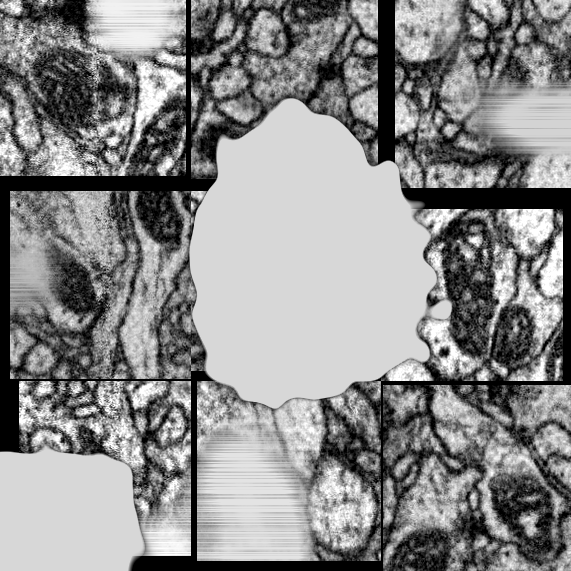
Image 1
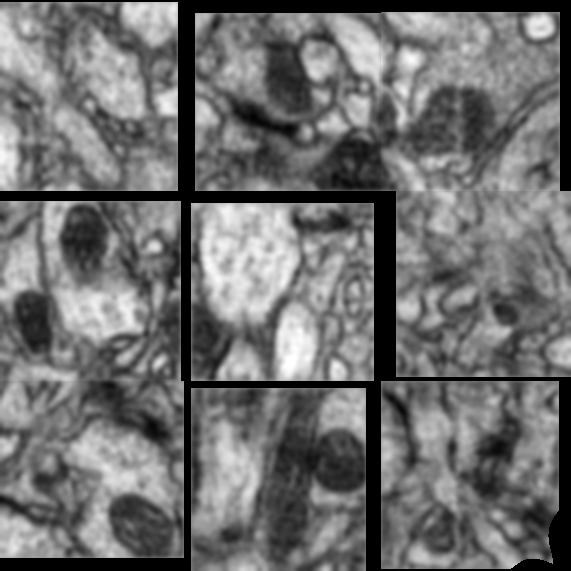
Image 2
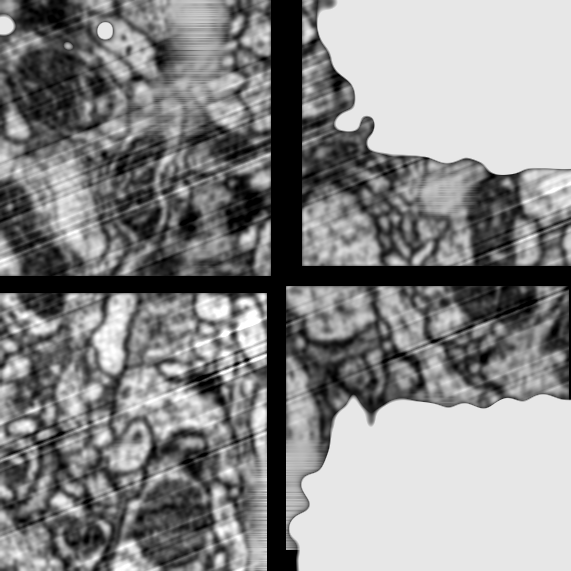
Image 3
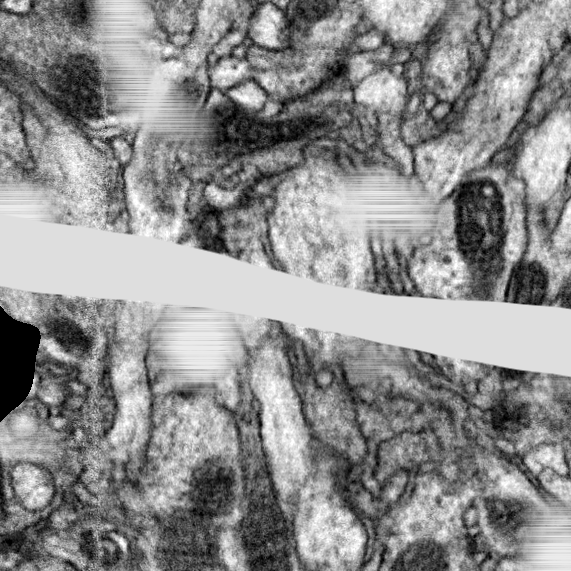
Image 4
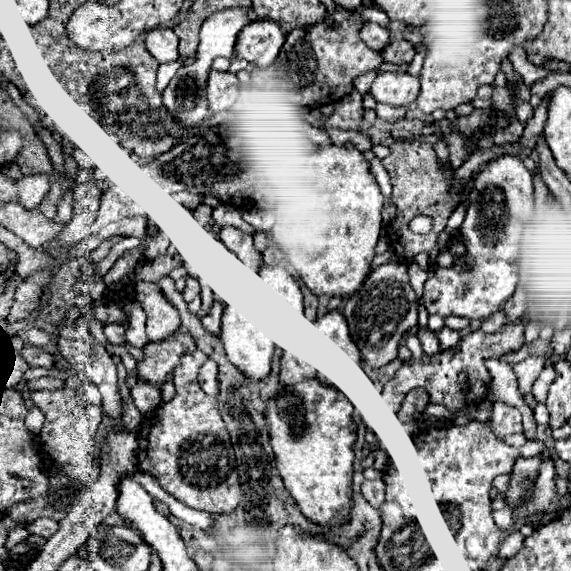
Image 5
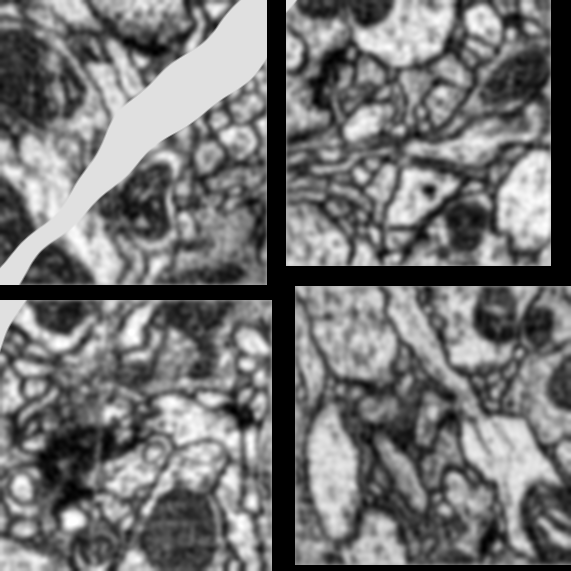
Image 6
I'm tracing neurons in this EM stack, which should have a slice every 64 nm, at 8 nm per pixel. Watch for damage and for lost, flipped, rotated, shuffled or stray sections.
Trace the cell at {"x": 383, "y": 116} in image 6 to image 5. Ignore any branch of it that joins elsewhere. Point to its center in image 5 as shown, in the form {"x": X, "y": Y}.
{"x": 393, "y": 88}

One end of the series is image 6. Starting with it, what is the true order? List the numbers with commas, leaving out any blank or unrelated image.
6, 3, 1, 4, 2, 5

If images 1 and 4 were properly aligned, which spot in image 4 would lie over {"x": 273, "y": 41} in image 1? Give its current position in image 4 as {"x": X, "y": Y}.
{"x": 279, "y": 36}

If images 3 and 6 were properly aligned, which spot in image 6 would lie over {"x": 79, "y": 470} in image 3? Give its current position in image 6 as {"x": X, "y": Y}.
{"x": 93, "y": 483}

